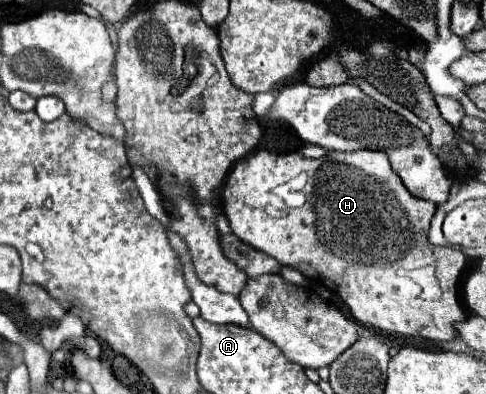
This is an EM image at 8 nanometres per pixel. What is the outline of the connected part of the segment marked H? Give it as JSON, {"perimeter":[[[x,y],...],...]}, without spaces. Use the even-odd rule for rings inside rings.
{"perimeter":[[[255,151],[251,155],[247,155],[245,159],[241,159],[227,175],[227,183],[223,185],[223,191],[221,191],[221,203],[223,203],[223,213],[227,215],[229,219],[229,225],[233,229],[233,233],[245,241],[247,245],[255,247],[257,251],[261,253],[267,253],[271,255],[273,259],[277,259],[279,263],[283,265],[291,265],[291,267],[297,267],[299,271],[303,271],[303,275],[307,275],[309,279],[317,279],[319,283],[323,283],[325,287],[329,287],[331,291],[335,291],[343,303],[349,307],[351,315],[361,323],[361,325],[367,325],[371,329],[379,329],[379,331],[387,331],[387,333],[397,333],[397,335],[403,335],[403,337],[423,337],[423,339],[433,339],[433,341],[451,341],[457,337],[455,333],[455,327],[453,323],[457,321],[465,321],[467,315],[463,311],[463,307],[459,305],[457,301],[457,279],[459,279],[459,273],[465,265],[465,255],[461,253],[461,249],[453,249],[453,253],[433,253],[433,255],[423,255],[423,247],[427,245],[427,239],[423,235],[423,221],[431,221],[433,215],[435,215],[435,209],[437,205],[431,203],[431,201],[423,201],[423,199],[417,199],[413,197],[401,183],[399,175],[395,175],[395,171],[391,169],[389,165],[389,159],[383,151],[353,151],[353,153],[327,153],[325,157],[319,157],[319,159],[305,159],[303,155],[299,153],[287,153],[287,155],[279,155],[279,153],[269,153],[269,151]],[[301,169],[309,175],[309,183],[305,185],[305,205],[303,207],[297,207],[297,209],[291,209],[287,207],[277,195],[273,195],[269,191],[269,177],[283,177],[283,179],[291,179],[295,175],[301,173]]]}

